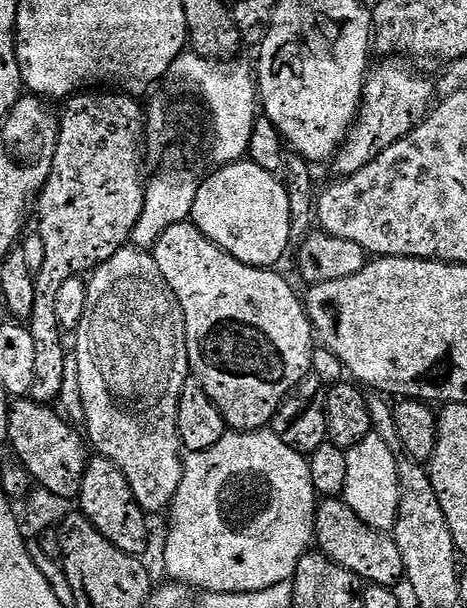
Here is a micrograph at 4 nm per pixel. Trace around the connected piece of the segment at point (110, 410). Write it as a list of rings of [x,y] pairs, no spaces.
[[[127,247],[121,249],[112,259],[108,259],[97,269],[89,274],[88,284],[88,303],[84,307],[84,315],[80,319],[76,336],[78,336],[78,397],[82,400],[82,413],[86,416],[85,436],[89,444],[94,445],[99,454],[116,463],[120,471],[128,479],[132,487],[132,495],[136,495],[136,503],[145,509],[147,514],[154,515],[163,509],[169,510],[174,503],[174,496],[180,487],[182,478],[182,463],[184,460],[184,450],[182,440],[178,434],[178,408],[180,407],[180,395],[184,391],[186,382],[191,380],[190,360],[188,359],[188,339],[186,338],[186,324],[184,323],[184,311],[164,275],[160,275],[160,267],[156,267],[156,259],[153,252],[137,247]]]

